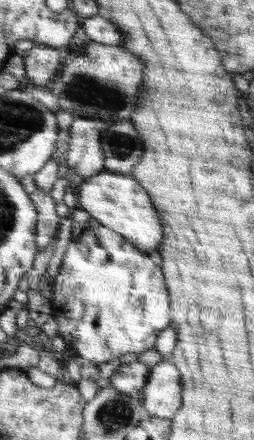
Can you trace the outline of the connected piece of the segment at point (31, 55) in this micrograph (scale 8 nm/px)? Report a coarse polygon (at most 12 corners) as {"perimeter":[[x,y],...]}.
{"perimeter":[[35,44],[23,55],[25,85],[43,87],[64,52]]}

